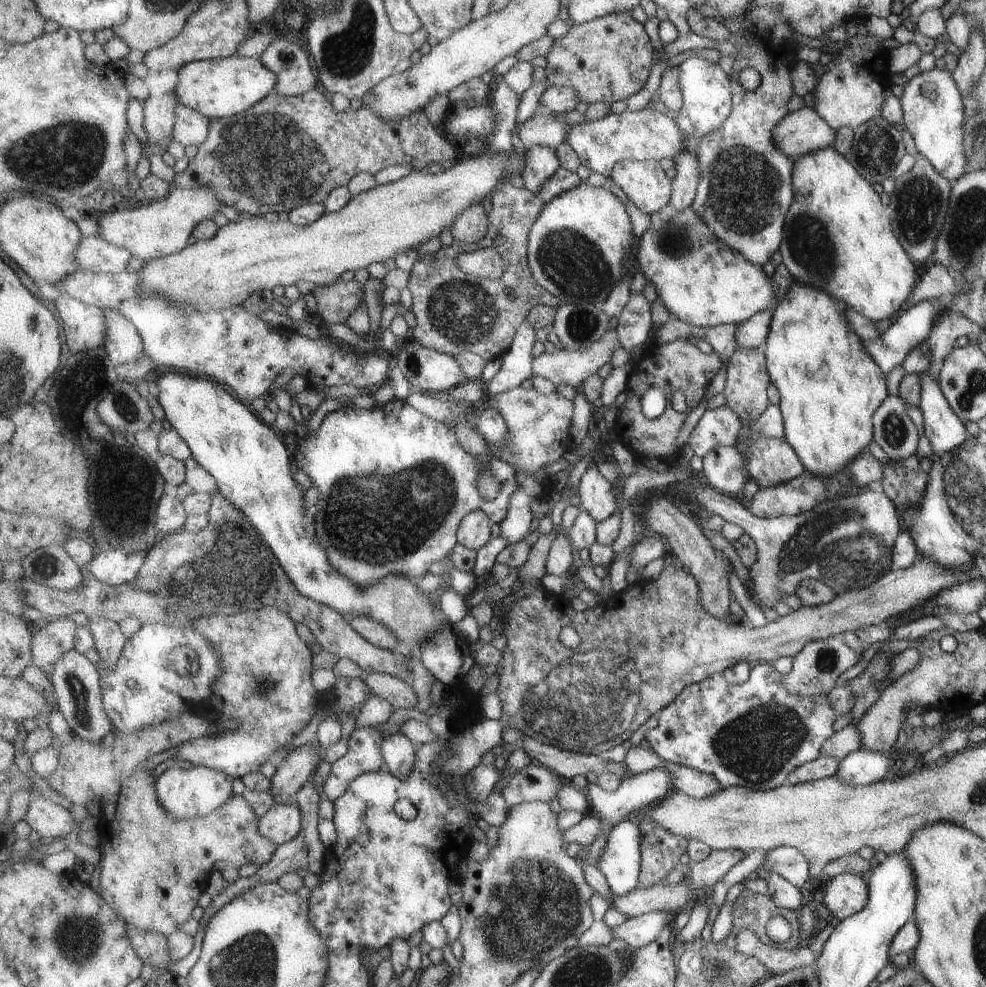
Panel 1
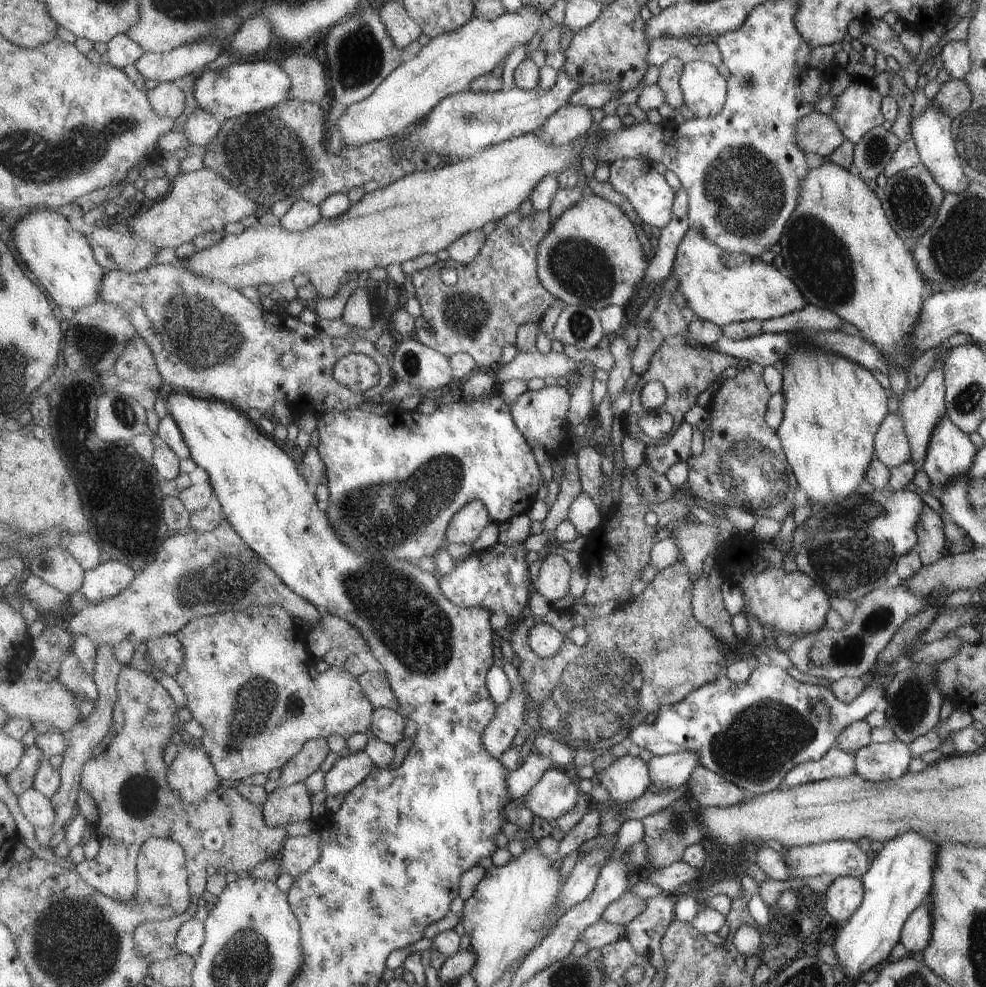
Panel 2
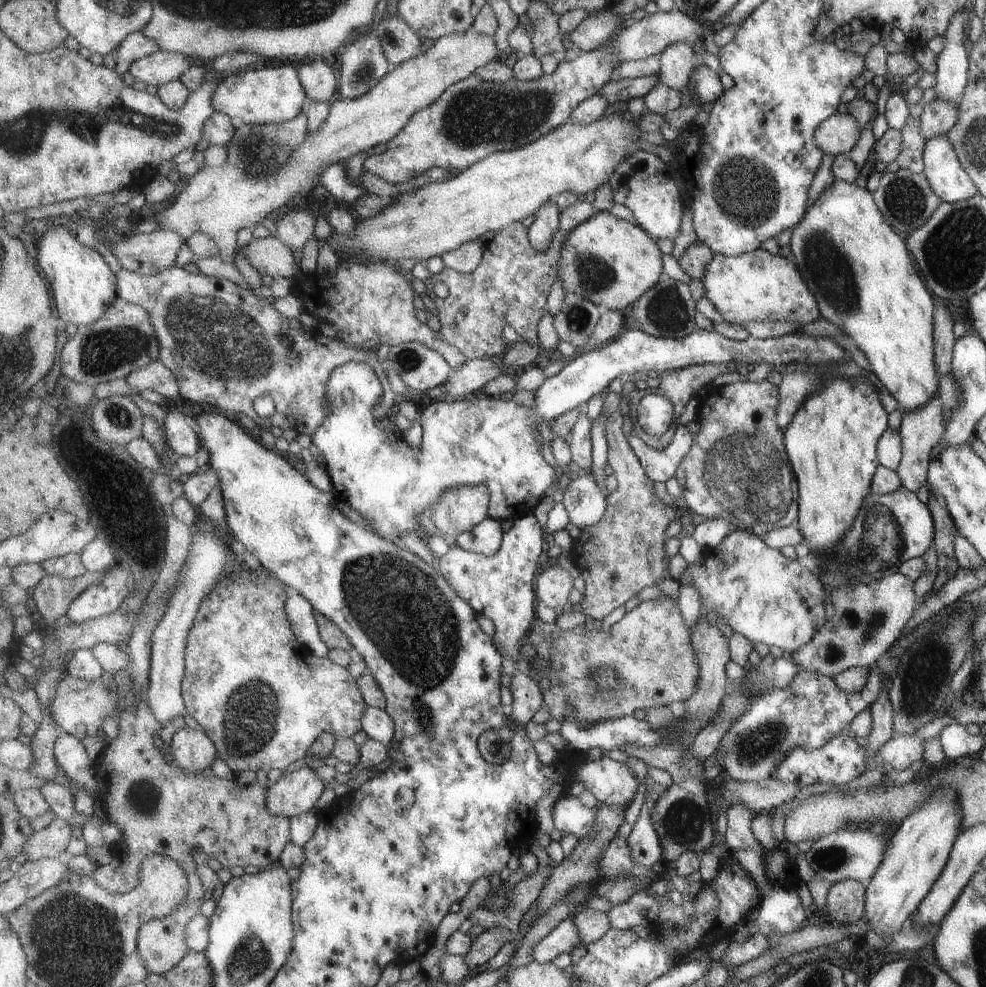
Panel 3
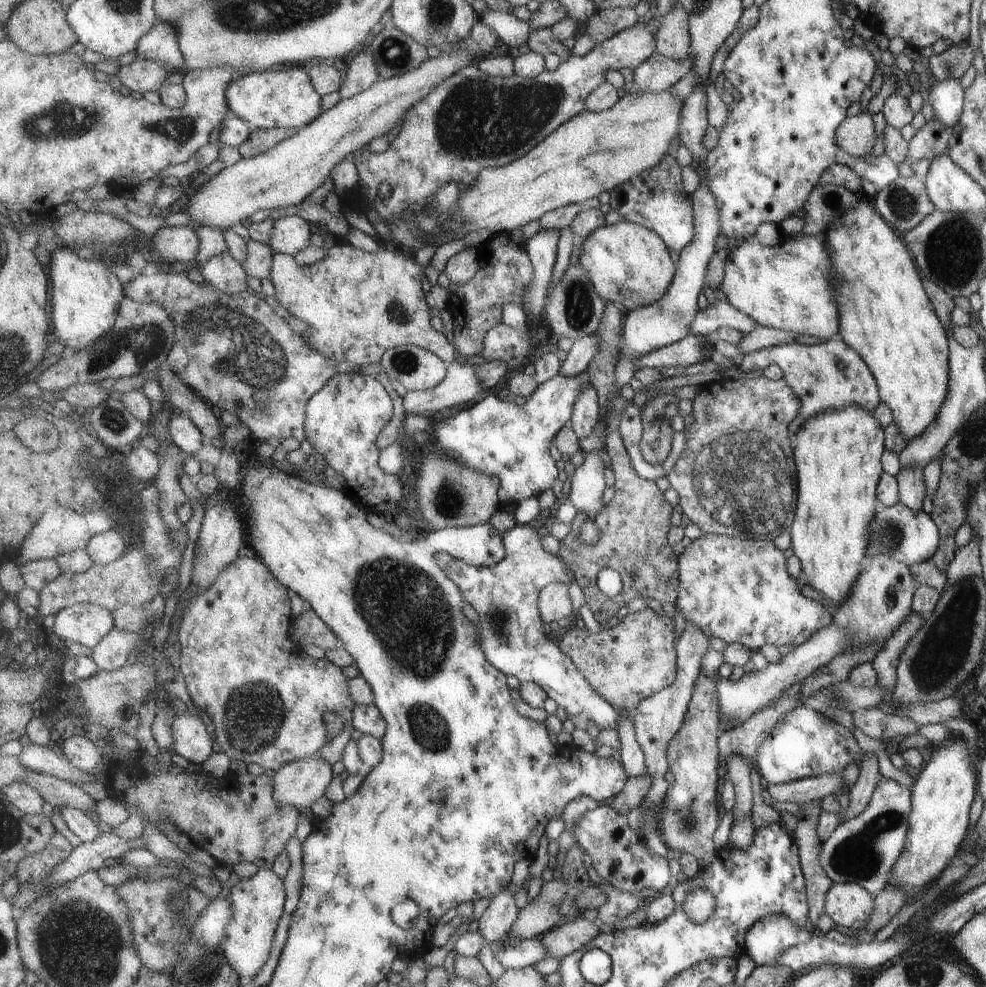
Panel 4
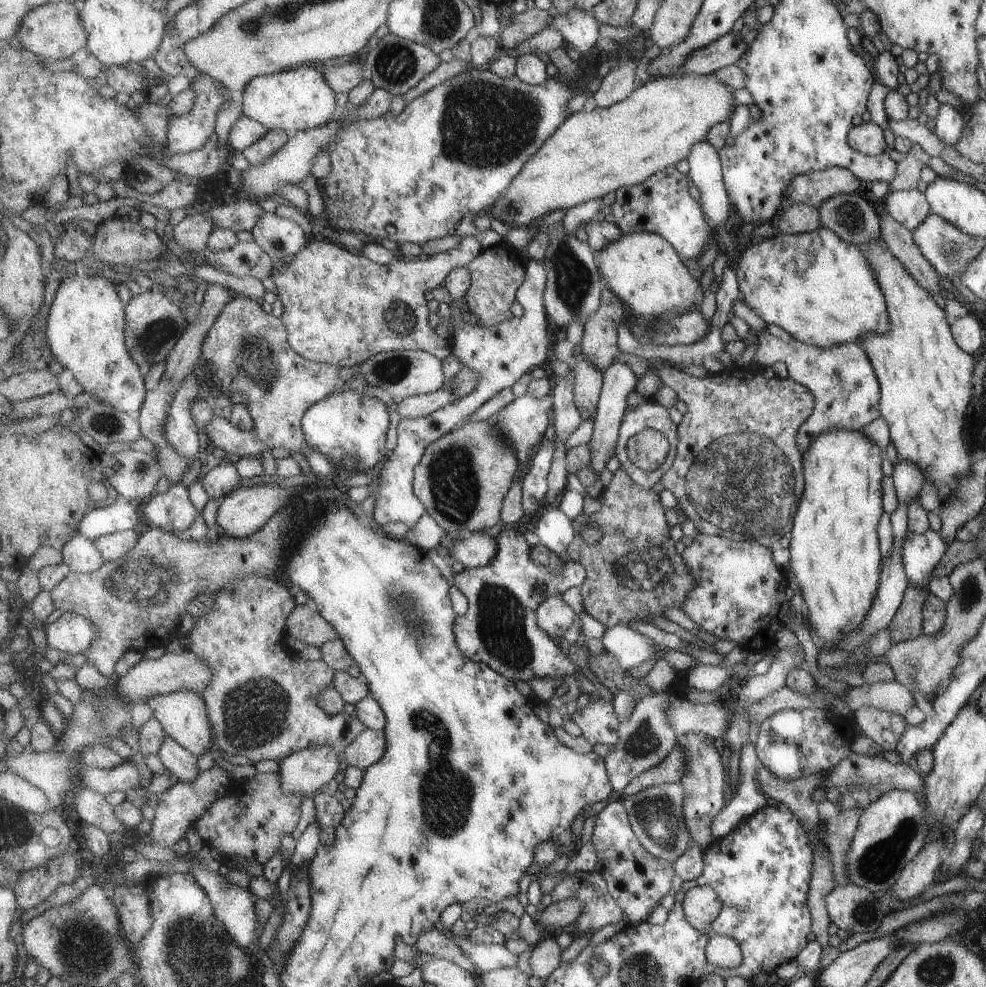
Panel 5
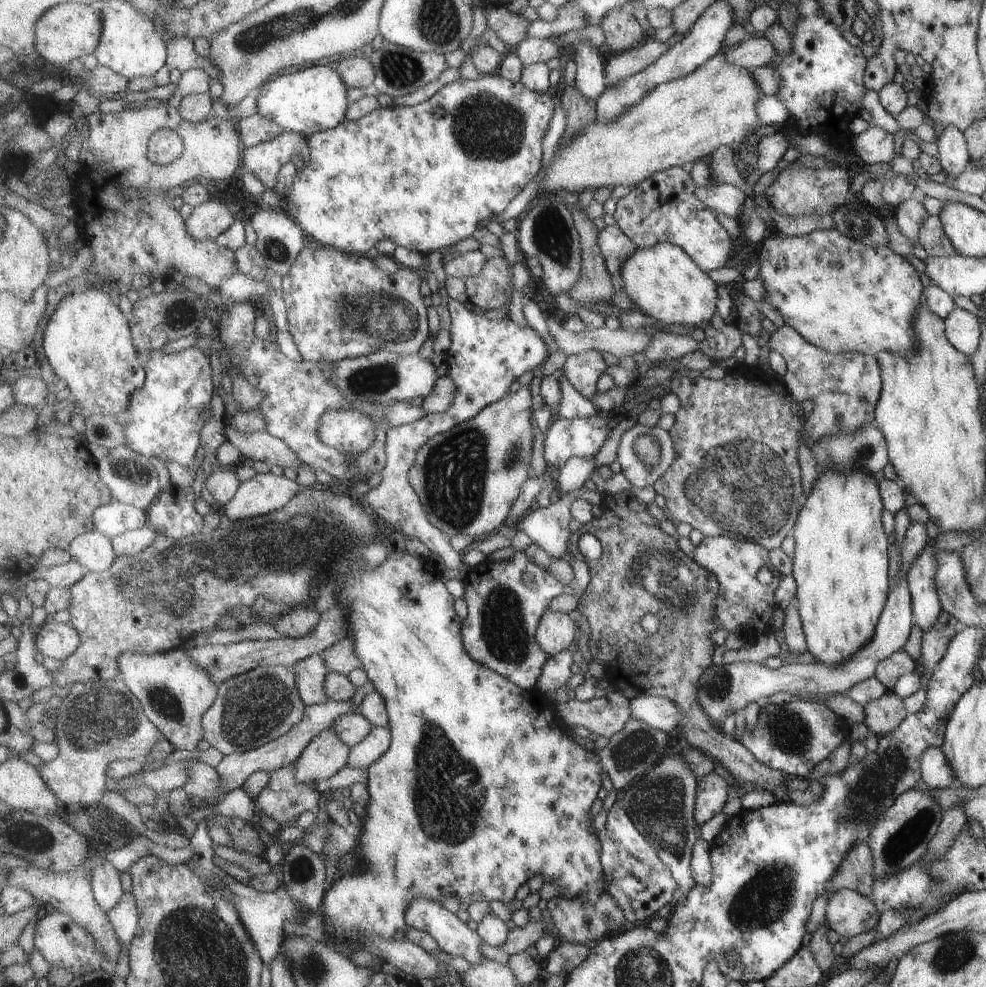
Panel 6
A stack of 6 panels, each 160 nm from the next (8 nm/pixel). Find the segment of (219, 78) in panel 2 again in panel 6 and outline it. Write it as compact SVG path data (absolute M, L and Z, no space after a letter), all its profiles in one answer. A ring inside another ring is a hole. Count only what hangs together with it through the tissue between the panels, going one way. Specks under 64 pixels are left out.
M313 65L275 77L260 87L258 113L281 125L285 131L300 132L307 138L342 123L349 108L349 86L331 66Z

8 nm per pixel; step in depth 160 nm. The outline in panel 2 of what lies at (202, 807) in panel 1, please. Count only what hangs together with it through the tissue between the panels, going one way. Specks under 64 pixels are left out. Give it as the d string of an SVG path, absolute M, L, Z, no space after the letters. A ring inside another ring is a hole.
M184 737L182 741L168 771L169 783L173 786L173 792L177 792L187 802L199 802L199 800L205 800L209 796L209 792L213 792L217 786L220 786L221 778L216 772L212 757L203 744L191 747L184 741Z

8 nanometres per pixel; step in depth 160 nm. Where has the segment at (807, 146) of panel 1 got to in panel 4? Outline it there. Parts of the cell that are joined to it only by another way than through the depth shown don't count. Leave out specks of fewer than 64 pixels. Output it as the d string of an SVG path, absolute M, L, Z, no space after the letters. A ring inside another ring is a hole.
M860 111L856 116L843 117L836 128L834 140L849 156L863 157L867 155L875 142L875 131L871 115Z

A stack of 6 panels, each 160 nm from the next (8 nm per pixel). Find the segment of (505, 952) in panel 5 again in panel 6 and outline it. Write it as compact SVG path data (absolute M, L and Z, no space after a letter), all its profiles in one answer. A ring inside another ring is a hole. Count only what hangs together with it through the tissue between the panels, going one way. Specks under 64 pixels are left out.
M427 897L413 899L406 910L406 923L411 929L428 932L446 953L460 956L472 963L472 965L479 965L485 960L483 955L483 937L477 930L471 930L461 918L457 918L455 913L443 908L439 901Z

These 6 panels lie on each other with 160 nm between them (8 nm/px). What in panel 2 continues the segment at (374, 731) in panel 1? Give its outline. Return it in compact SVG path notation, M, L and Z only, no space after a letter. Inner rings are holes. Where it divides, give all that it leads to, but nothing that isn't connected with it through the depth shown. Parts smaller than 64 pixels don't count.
M365 749L340 758L325 777L325 792L329 795L351 793L375 768L375 762Z

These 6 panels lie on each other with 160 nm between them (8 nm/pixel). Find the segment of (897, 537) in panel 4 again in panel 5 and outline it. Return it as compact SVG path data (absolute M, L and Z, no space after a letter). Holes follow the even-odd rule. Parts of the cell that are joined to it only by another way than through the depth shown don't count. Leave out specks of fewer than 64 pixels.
M929 528L921 534L905 533L901 548L904 573L909 583L921 588L926 586L932 568L947 550L947 542Z

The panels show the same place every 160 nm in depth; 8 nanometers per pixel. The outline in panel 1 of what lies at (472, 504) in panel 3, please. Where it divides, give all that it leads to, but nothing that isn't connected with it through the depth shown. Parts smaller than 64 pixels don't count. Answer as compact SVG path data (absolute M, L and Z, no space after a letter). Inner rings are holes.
M475 510L461 522L457 530L457 542L478 551L492 540L491 526L489 516L483 510Z

